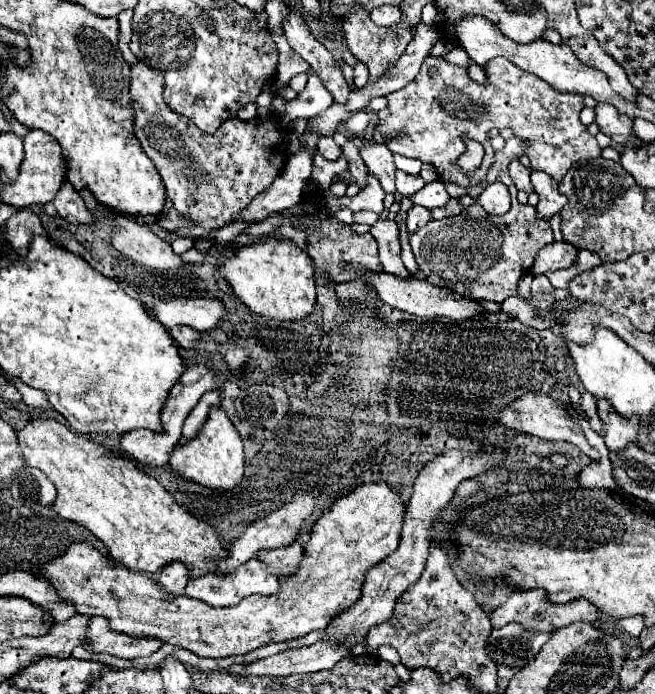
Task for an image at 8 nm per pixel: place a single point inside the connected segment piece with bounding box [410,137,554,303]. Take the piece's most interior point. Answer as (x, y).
(483, 256)

